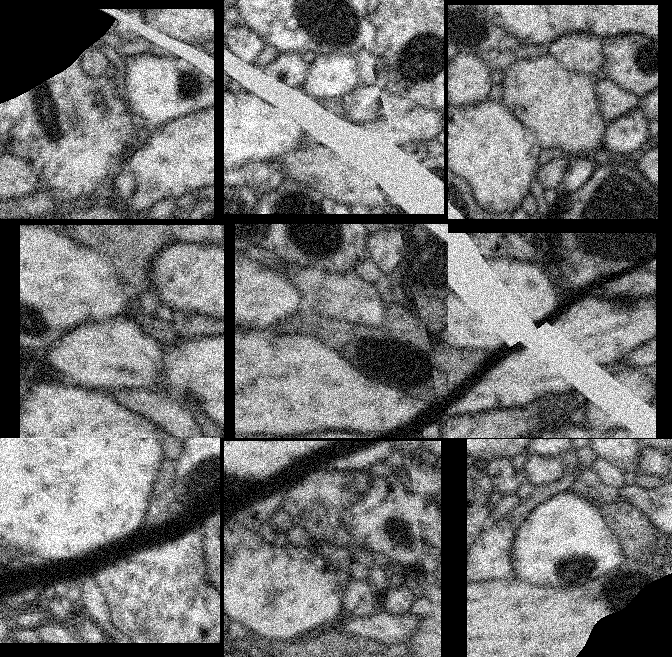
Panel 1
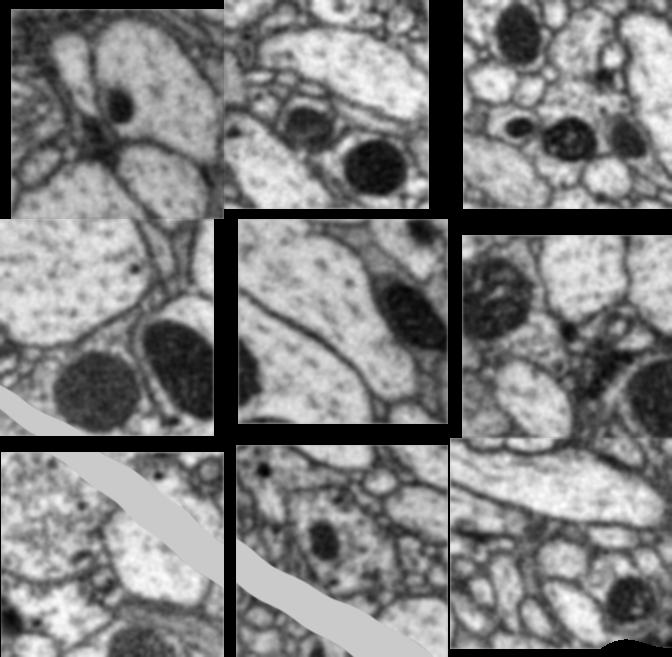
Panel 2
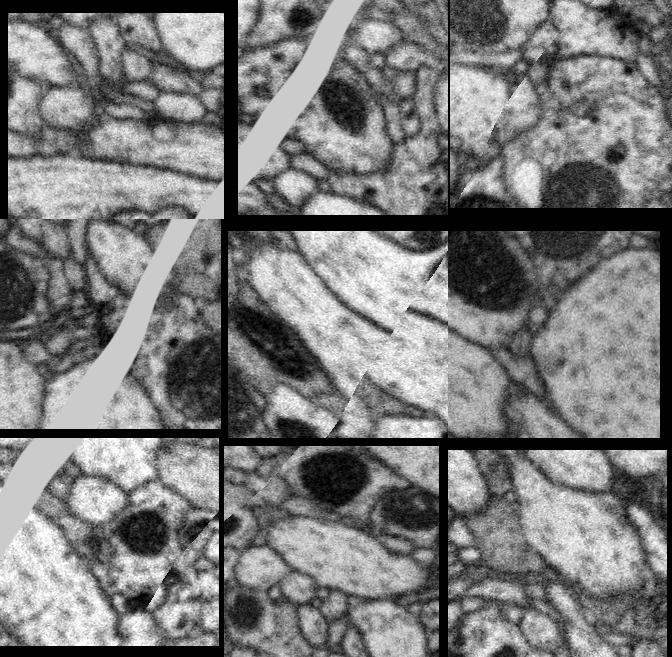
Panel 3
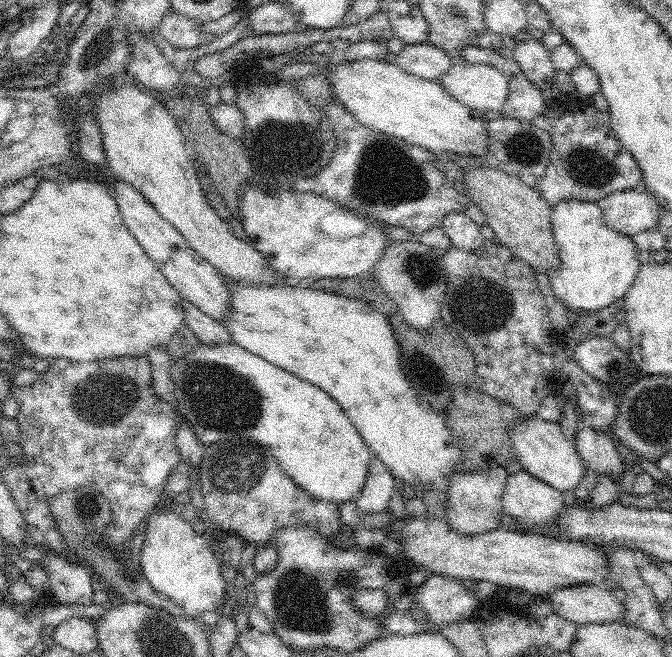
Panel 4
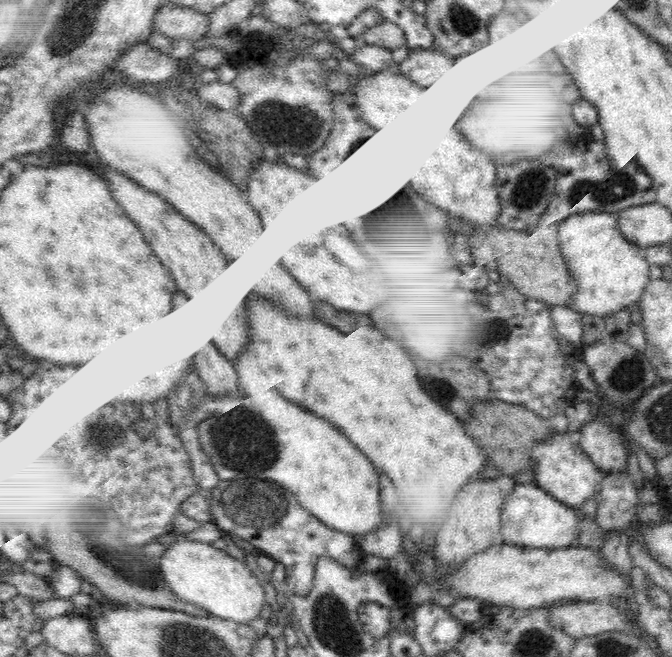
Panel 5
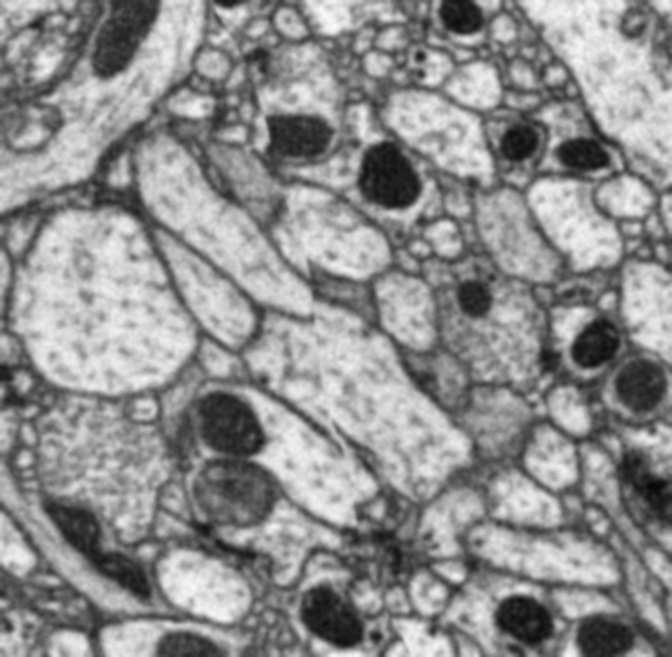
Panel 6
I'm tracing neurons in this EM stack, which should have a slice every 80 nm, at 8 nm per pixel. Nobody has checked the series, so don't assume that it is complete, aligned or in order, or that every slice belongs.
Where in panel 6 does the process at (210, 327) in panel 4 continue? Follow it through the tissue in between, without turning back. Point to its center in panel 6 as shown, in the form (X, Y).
(220, 364)

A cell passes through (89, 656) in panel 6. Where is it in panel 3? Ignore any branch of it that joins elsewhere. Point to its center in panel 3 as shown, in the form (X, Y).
(567, 13)

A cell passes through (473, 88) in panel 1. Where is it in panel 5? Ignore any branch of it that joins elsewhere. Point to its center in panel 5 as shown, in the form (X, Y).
(650, 225)

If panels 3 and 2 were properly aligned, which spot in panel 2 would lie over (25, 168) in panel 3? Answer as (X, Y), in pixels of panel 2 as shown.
(625, 519)

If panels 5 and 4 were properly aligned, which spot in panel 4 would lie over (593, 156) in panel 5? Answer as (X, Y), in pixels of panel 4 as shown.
(594, 125)

